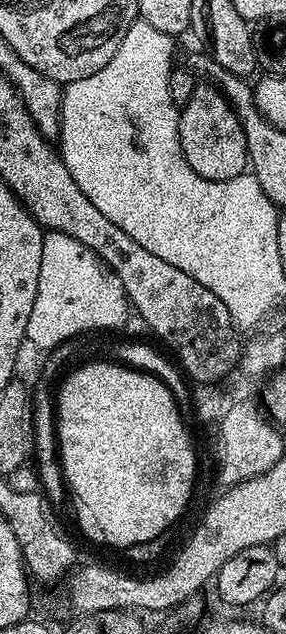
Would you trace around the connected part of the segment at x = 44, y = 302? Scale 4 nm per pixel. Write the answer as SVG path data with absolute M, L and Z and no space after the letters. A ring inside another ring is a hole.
M54 236L51 239L48 248L42 251L42 271L40 284L36 288L36 304L32 304L32 316L28 316L26 329L26 342L39 346L42 352L54 350L62 342L79 334L90 331L114 332L110 330L124 325L126 310L128 314L126 293L107 267L97 260L86 262L87 255L80 252L76 240L65 236Z

